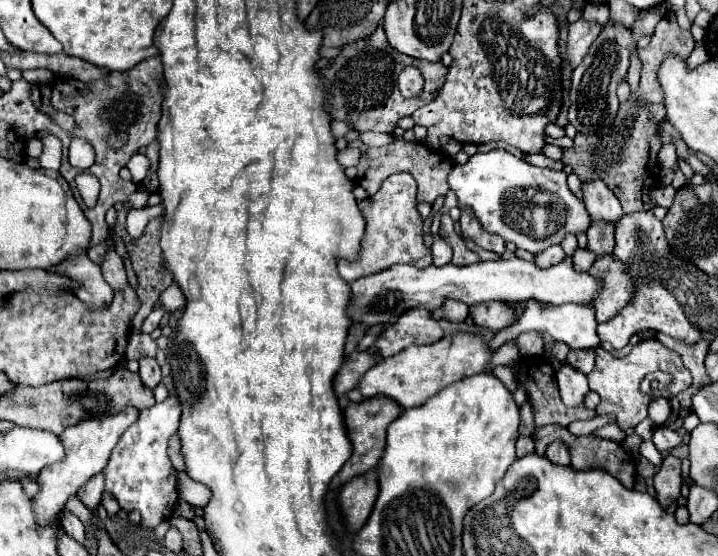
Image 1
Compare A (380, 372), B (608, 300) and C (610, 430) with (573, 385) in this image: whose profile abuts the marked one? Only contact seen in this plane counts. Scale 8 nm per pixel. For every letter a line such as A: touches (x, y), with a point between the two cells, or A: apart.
A: apart
B: apart
C: apart

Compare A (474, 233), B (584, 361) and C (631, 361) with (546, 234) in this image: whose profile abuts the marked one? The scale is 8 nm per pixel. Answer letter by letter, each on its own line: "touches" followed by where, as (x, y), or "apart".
A: touches (482, 225)
B: apart
C: apart

